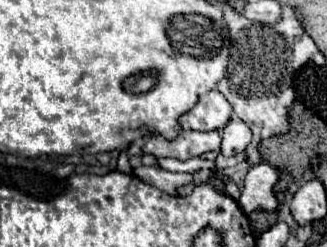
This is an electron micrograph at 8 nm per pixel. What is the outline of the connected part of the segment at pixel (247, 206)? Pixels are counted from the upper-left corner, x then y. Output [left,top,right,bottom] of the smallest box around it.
[237,162,279,214]

